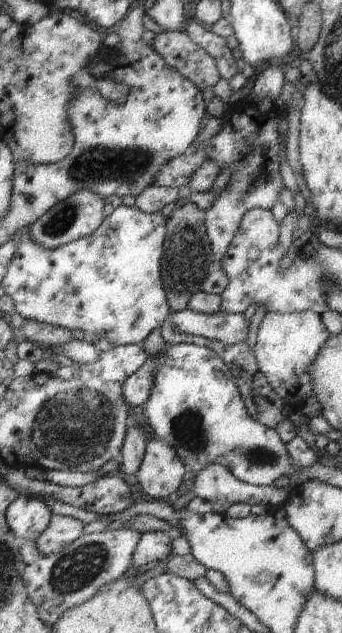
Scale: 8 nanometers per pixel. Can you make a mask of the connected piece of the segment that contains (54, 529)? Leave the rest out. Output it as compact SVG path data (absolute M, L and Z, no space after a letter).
M54 515L48 530L36 540L38 549L44 555L63 550L68 544L81 538L85 524L73 516Z

